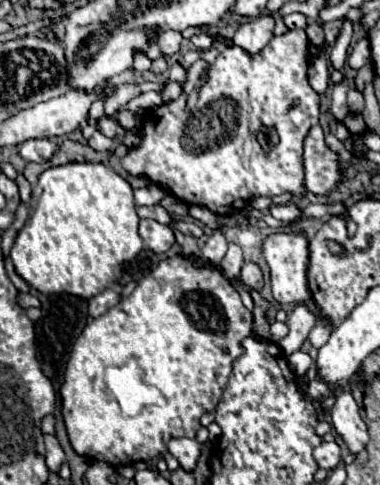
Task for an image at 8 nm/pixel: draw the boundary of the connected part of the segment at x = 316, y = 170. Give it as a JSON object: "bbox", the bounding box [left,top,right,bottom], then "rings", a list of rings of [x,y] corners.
{"bbox":[303,124,339,194],"rings":[[[319,124],[311,126],[303,142],[305,190],[313,194],[327,194],[339,184],[339,160],[323,144],[321,129]]]}

